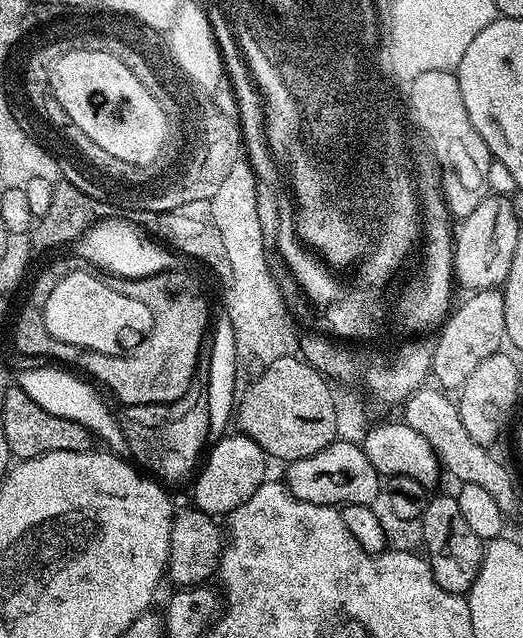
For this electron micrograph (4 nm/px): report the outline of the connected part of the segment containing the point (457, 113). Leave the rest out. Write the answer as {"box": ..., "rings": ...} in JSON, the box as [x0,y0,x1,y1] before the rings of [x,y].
{"box":[408,70,492,217],"rings":[[[428,70],[409,81],[408,100],[415,106],[418,119],[426,128],[431,146],[445,172],[444,191],[446,205],[455,217],[472,214],[487,195],[490,184],[492,157],[484,138],[472,126],[468,118],[468,106],[464,106],[464,94],[460,94],[460,82],[453,71]]]}

